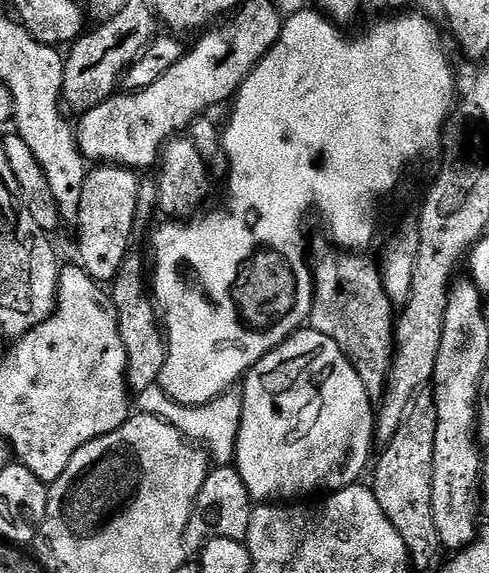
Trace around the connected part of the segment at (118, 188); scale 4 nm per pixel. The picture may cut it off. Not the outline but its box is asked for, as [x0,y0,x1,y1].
[74,164,141,282]

